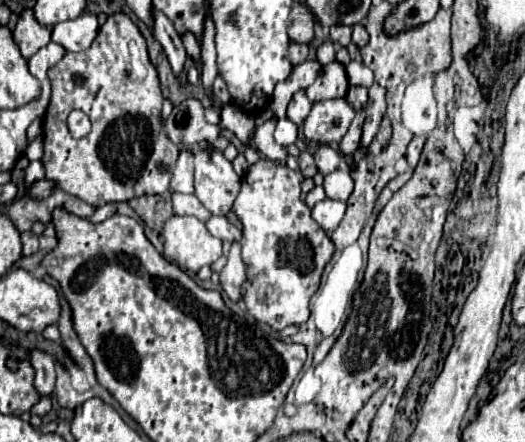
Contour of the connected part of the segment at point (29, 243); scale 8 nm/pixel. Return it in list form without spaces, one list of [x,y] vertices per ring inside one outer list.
[[[24,231],[20,237],[22,237],[22,247],[24,247],[22,253],[24,255],[32,255],[38,251],[38,237],[32,231]]]

